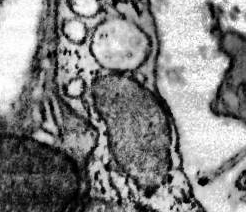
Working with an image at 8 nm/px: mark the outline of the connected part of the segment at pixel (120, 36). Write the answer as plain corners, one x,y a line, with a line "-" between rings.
109,18
95,28
93,56
111,72
133,72
149,54
149,36
125,18

